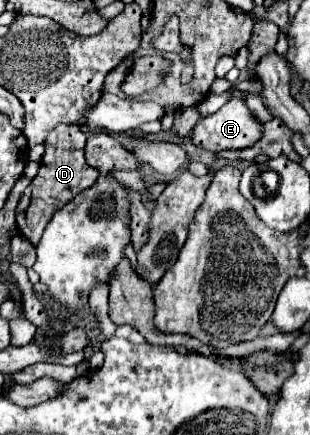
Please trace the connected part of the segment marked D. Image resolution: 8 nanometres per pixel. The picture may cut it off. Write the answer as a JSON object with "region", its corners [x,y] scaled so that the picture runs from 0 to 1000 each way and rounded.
{"region":[[[200,285],[174,294],[142,322],[148,349],[129,368],[123,405],[77,437],[52,474],[52,520],[71,533],[71,543],[90,547],[110,566],[123,561],[142,533],[142,520],[168,506],[174,487],[187,478],[206,478],[219,464],[232,464],[258,441],[290,432],[303,414],[316,409],[316,395],[303,395],[303,386],[277,377],[271,331],[277,331],[277,308],[245,285]]]}

